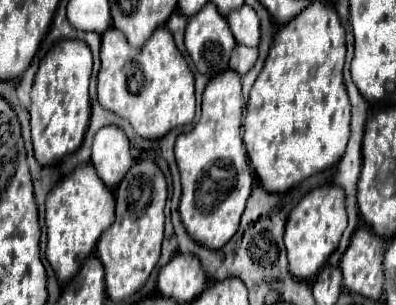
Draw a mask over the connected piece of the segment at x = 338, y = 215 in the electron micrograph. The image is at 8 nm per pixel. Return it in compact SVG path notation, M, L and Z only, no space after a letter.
M338 185L316 187L300 199L300 203L290 211L286 223L286 251L290 273L298 279L314 279L314 275L328 261L332 251L336 251L340 237L346 229L346 195Z

